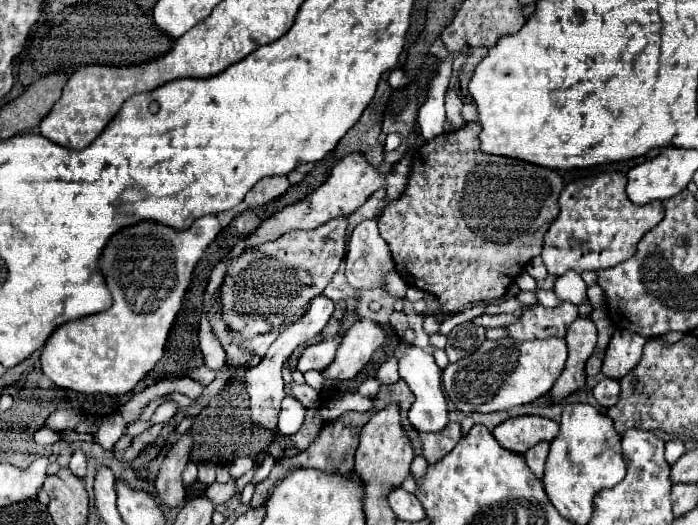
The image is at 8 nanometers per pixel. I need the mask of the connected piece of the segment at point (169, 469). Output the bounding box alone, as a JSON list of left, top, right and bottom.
[154,433,192,507]

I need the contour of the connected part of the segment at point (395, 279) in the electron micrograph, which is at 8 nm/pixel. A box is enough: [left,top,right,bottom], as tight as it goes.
[384,271,408,299]

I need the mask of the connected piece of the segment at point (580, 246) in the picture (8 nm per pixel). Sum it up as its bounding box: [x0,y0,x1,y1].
[542,172,664,277]

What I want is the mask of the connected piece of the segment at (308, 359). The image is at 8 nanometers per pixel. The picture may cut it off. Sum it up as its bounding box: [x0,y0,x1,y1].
[296,311,356,373]

